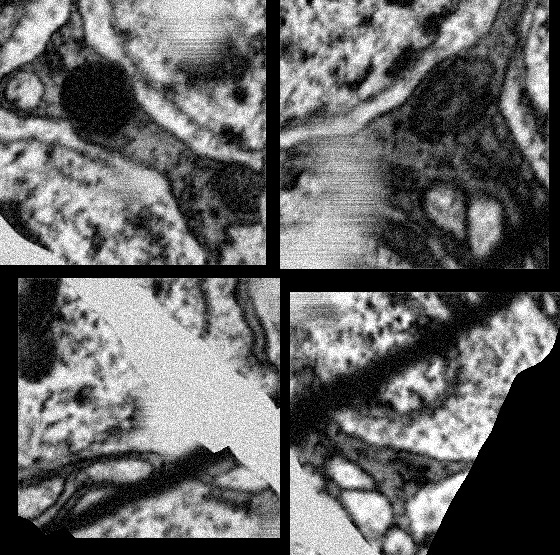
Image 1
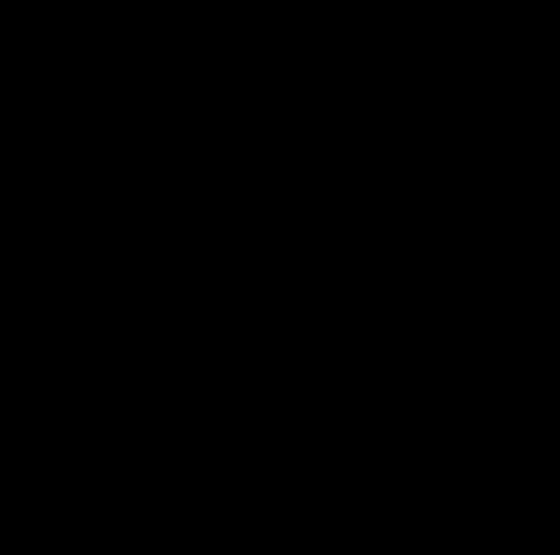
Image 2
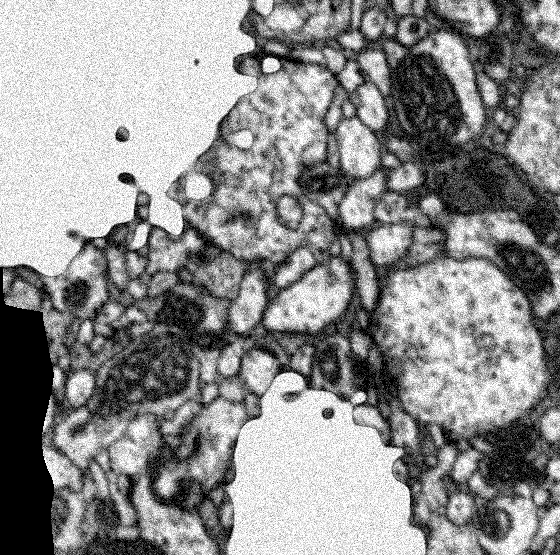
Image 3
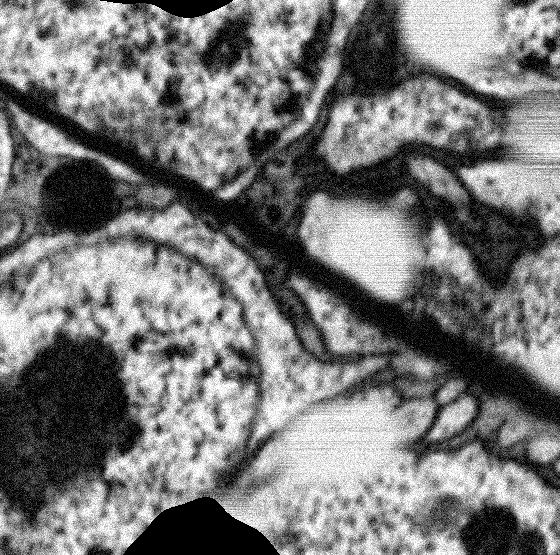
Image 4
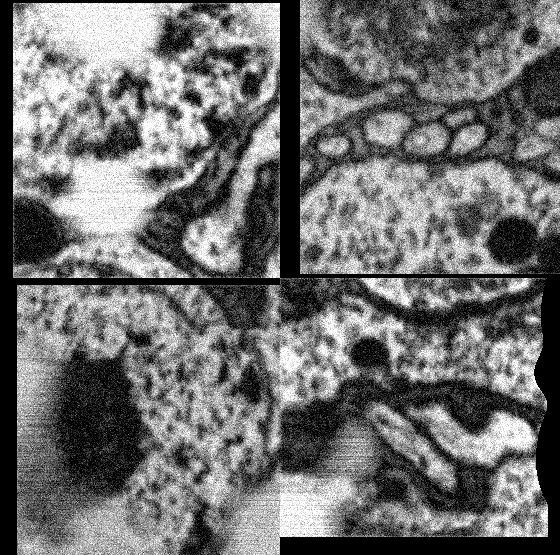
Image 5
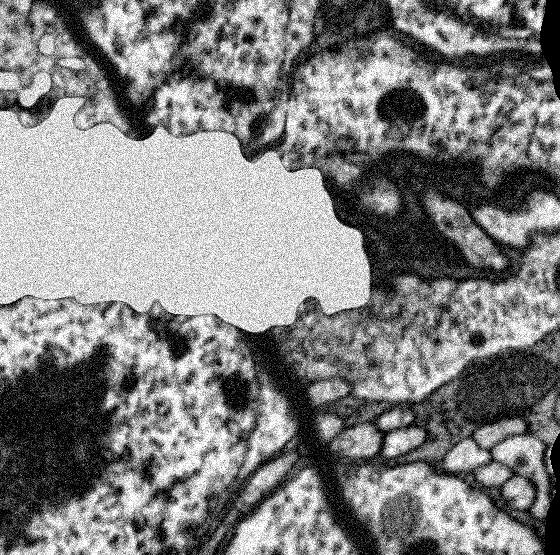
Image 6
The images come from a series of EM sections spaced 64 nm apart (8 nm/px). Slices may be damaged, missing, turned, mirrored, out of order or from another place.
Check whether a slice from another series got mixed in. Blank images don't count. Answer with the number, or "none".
3

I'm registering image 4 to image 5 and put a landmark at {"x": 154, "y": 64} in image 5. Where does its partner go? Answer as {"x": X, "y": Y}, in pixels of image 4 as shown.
{"x": 199, "y": 77}

